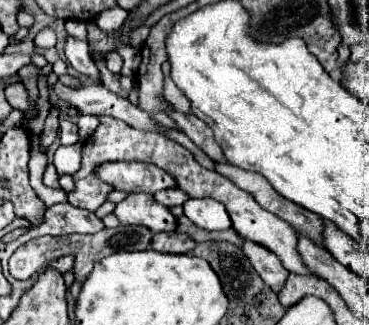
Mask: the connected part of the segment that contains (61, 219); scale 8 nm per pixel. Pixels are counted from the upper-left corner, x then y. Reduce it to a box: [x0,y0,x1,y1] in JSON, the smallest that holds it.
[34,203,104,237]

